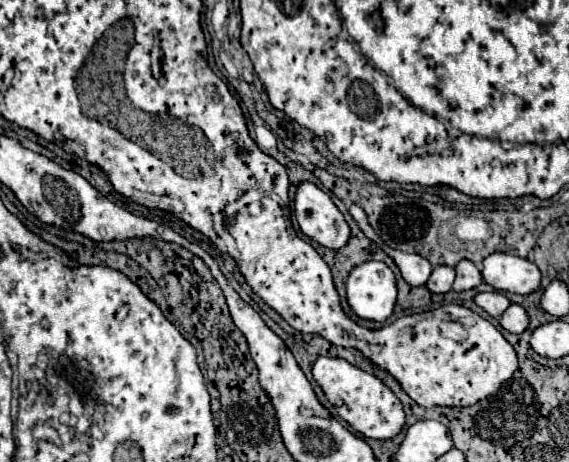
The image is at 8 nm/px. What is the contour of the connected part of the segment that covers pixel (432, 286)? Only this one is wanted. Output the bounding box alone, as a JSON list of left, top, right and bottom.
[426,266,456,294]

